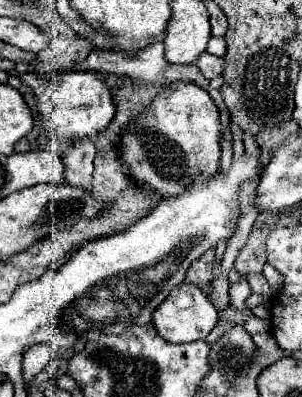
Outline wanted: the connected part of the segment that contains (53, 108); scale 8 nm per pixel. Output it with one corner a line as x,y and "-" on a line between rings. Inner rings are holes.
62,71
56,77
46,80
33,72
27,72
19,78
34,89
44,127
56,133
60,139
94,137
98,131
106,129
114,117
112,95
106,83
92,71
-
35,88
39,89
40,93
36,93

